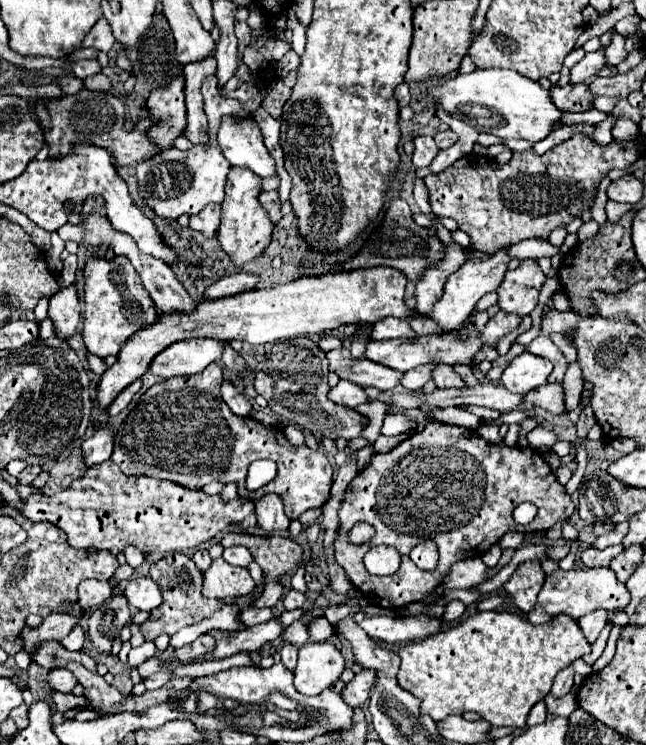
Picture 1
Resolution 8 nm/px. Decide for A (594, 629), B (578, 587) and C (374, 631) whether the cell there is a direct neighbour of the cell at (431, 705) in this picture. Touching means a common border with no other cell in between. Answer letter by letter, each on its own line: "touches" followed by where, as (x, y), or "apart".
A: touches (582, 632)
B: touches (565, 615)
C: touches (421, 639)

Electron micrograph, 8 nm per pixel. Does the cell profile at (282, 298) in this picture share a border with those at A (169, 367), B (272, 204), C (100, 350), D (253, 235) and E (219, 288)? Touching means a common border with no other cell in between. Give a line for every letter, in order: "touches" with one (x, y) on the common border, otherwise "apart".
A: touches (180, 341)
B: apart
C: touches (138, 331)
D: apart
E: touches (228, 295)

